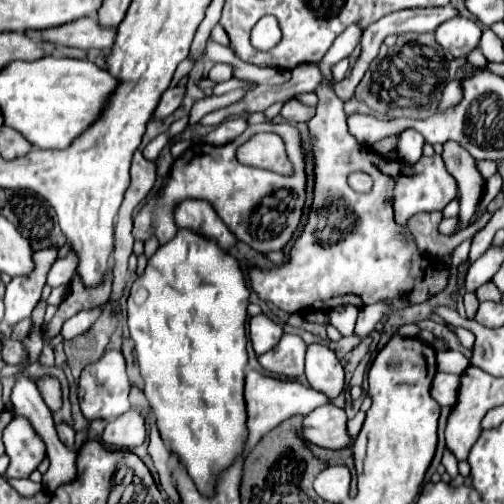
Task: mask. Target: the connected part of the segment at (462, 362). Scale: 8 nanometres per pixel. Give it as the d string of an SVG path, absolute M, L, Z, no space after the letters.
M445 351L437 353L437 369L443 373L455 373L461 375L463 369L467 369L469 359L465 359L459 351Z

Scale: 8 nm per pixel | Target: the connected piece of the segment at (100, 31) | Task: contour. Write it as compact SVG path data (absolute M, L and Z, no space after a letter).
M81 17L77 21L49 27L39 31L43 41L53 45L77 47L77 49L109 49L113 45L115 29L105 29L97 25L97 17Z

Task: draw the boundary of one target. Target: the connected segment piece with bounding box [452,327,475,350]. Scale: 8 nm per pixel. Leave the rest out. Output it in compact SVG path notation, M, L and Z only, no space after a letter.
M456 327L452 332L457 336L464 347L472 350L475 342L475 335L470 330L463 327Z

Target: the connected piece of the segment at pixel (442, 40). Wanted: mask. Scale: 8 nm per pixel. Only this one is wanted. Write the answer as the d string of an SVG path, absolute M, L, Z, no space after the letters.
M453 17L437 27L435 37L437 43L453 57L467 57L479 45L481 33L483 31L475 21L465 17Z

